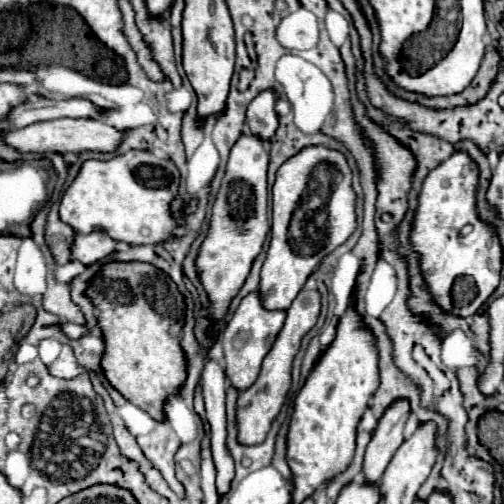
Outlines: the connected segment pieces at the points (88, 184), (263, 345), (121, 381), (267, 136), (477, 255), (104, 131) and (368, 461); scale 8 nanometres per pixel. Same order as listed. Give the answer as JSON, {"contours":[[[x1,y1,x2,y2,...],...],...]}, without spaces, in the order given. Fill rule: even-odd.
{"contours":[[[128,150,126,154,114,156,110,160,86,160,80,166,78,176,66,188,60,200,60,220,74,228,78,234,88,234,90,230,102,230,112,240,126,244,156,244,172,238,176,220,170,216,170,200,178,192,180,172,170,160,152,156,146,150]],[[258,292,248,294,232,314,226,330,222,332,222,346,224,346,226,378,238,392,250,388,254,384,254,378,258,378,258,366,262,366,262,358,266,356,266,350,270,350,270,342,274,342,274,334,278,334,282,318,286,318,286,312,282,310,270,312,262,308]],[[104,262,84,292,98,310,104,340,100,368,128,402,162,420,162,402,186,378,186,360,180,348,184,300,168,274,146,262]],[[264,90,250,102,246,112,248,132,264,142,272,140,278,128,278,114,274,112,274,104,276,104,276,94,272,90]],[[456,152,434,168,422,182,410,232,410,250,420,254,418,264,430,300,444,312,460,318,472,316,484,304,484,300,496,290,502,270,502,246,498,234,476,216,476,186,476,164,464,152],[458,278,470,278,476,286,476,298,464,308,456,308,452,304,452,286]],[[56,118,56,120,44,120,44,122,34,122,24,128,8,130,2,134,4,142,12,146,18,152,38,152,38,154,48,154,48,152,70,152,78,154,84,150,100,150,100,152,114,152,116,146,122,142,122,130,112,128,108,124,102,124,98,120,86,120,86,118]],[[398,400,386,410,382,420,378,422,372,434,370,446,366,448,366,456,362,464,366,484,378,484,378,480,382,478,390,458,404,442,402,432,404,432,408,418,410,418,408,400]]]}

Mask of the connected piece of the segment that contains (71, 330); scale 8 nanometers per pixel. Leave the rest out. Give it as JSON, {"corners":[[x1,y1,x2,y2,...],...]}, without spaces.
{"corners":[[64,322,64,324,60,324,60,328,62,328,62,332,64,332,68,338,72,338,72,340,82,338,82,336,86,334,86,326,72,324,72,322]]}

